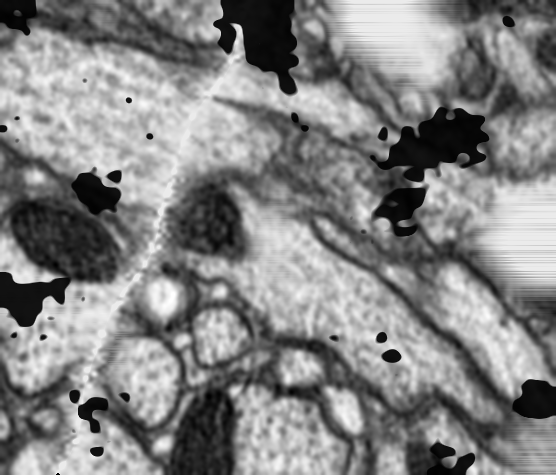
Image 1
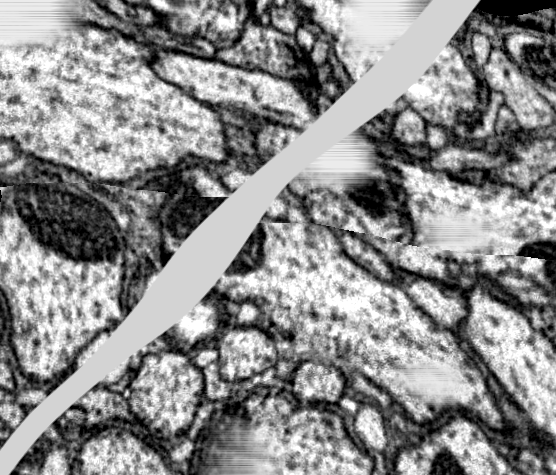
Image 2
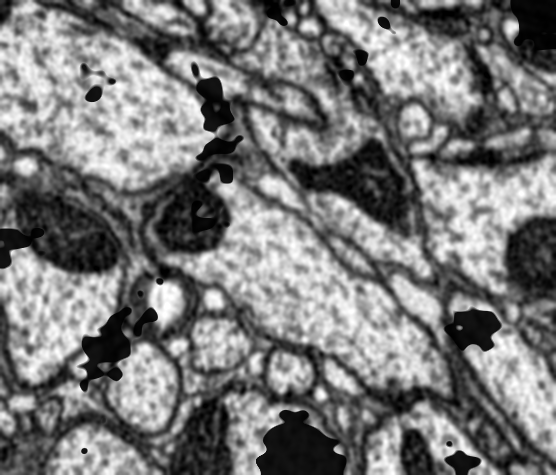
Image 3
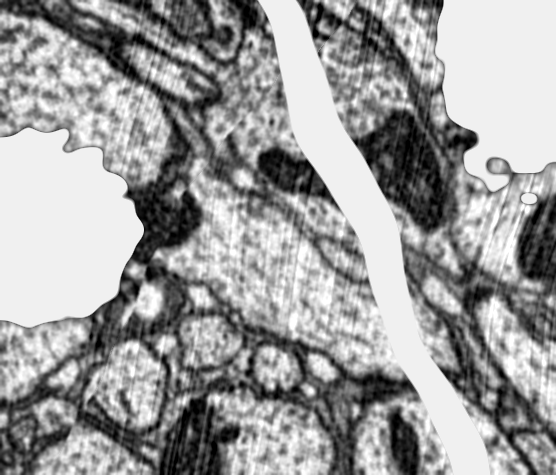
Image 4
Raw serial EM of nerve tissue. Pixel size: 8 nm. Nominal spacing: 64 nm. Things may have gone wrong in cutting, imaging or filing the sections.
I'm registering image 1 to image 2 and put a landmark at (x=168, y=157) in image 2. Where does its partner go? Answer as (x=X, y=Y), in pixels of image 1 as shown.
(x=197, y=162)

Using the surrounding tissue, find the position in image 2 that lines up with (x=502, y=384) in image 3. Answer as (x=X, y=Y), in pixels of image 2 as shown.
(x=532, y=397)

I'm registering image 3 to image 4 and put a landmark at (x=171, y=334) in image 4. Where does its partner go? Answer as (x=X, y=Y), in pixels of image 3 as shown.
(x=183, y=336)

